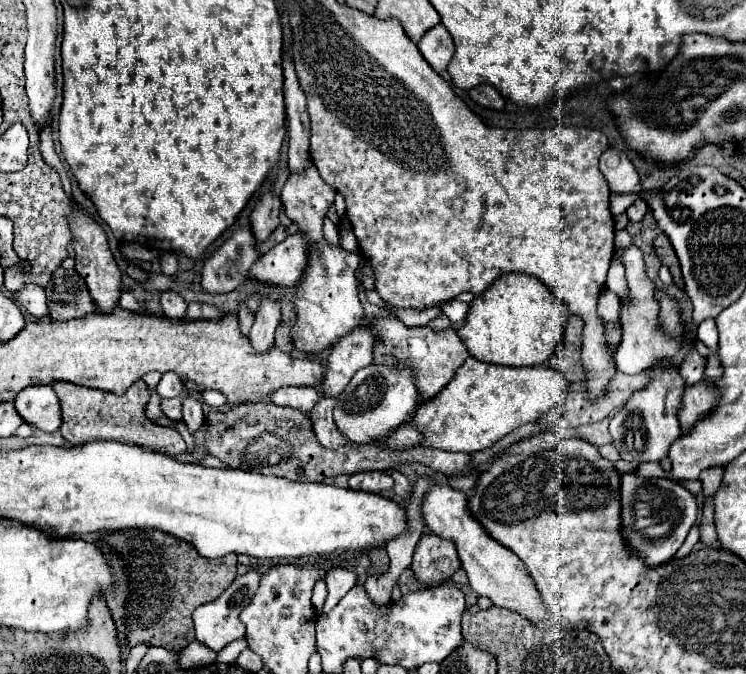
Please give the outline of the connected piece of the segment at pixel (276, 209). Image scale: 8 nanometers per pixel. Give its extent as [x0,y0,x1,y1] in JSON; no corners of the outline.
[250,189,280,245]

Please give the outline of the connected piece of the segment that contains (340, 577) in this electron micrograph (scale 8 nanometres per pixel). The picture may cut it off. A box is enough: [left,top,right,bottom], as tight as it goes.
[324,569,358,613]

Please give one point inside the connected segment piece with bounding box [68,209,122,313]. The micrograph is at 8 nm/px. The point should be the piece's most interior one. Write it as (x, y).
(94, 262)

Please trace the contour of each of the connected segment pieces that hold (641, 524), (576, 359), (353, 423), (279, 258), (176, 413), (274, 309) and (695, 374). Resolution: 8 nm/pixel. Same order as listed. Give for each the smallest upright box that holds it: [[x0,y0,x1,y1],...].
[[620,473,698,569],[548,315,584,383],[334,365,418,443],[248,233,306,287],[162,389,190,421],[248,299,280,353],[680,349,706,385]]

